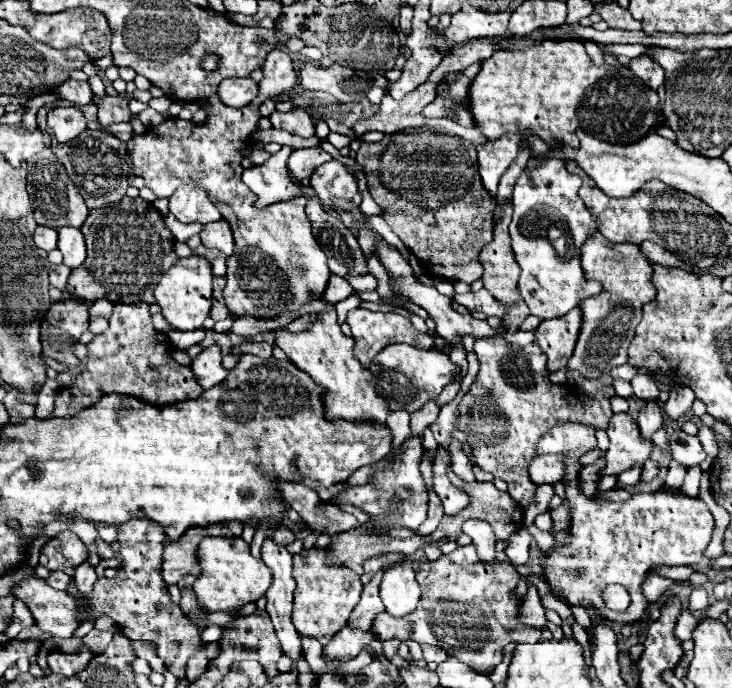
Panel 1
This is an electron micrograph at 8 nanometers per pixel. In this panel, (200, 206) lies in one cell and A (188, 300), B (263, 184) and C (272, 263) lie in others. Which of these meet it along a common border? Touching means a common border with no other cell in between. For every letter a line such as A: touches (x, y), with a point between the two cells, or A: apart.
A: apart
B: apart
C: touches (204, 191)

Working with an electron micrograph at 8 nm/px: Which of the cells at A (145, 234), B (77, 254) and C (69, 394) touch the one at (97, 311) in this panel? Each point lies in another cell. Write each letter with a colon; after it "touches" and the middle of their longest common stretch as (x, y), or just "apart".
A: touches (102, 298)
B: apart
C: touches (108, 321)

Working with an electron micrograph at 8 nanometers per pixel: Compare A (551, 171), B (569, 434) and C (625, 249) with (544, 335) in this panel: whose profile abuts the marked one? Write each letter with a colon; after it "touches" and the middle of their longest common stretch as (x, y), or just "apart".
A: touches (560, 316)
B: apart
C: touches (577, 337)

